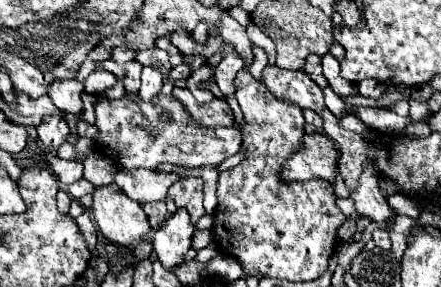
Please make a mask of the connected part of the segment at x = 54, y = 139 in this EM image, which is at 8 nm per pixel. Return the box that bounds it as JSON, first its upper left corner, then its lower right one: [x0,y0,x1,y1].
[37,117,69,151]

